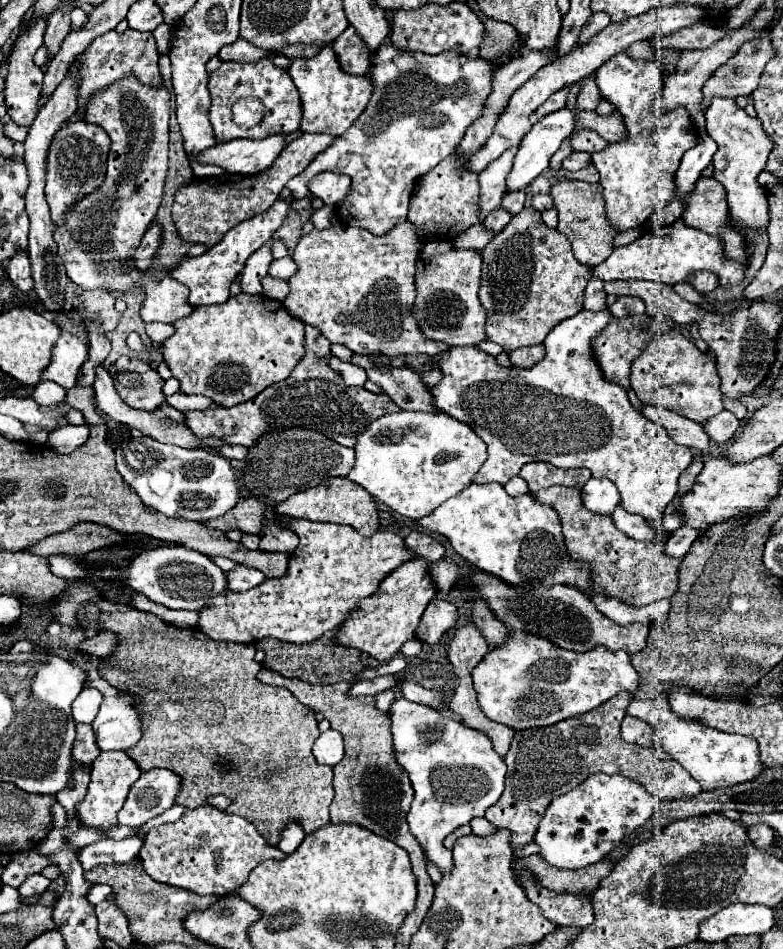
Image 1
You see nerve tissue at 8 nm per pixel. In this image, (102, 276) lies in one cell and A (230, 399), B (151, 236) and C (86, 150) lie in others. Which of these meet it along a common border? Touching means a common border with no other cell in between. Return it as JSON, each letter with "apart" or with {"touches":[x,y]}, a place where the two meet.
{"A":{"touches":[183,316]},"B":{"touches":[137,248]},"C":{"touches":[105,170]}}

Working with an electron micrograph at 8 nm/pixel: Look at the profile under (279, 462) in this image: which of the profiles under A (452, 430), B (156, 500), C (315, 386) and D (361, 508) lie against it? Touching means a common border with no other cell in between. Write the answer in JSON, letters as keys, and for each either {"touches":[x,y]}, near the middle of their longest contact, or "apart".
{"A":{"touches":[353,461]},"B":{"touches":[237,485]},"C":{"touches":[303,427]},"D":{"touches":[309,488]}}

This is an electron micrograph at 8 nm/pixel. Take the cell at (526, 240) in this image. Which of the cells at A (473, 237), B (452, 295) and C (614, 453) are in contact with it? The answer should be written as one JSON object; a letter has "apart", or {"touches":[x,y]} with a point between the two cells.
{"A":{"touches":[488,243]},"B":{"touches":[479,298]},"C":{"touches":[560,322]}}

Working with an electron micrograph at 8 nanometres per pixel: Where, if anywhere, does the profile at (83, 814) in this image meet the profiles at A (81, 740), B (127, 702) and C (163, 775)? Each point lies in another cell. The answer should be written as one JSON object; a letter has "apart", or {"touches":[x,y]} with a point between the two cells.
{"A":{"touches":[94,760]},"B":{"touches":[114,750]},"C":{"touches":[126,797]}}

